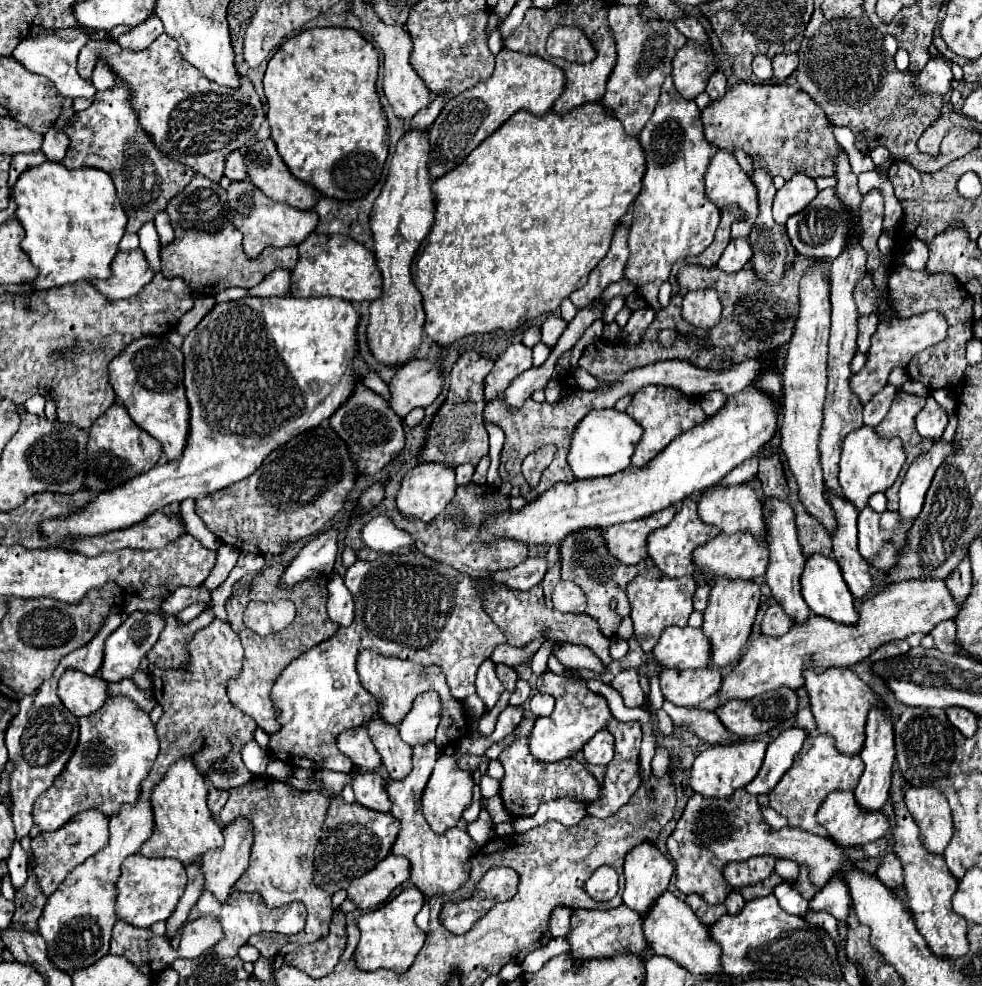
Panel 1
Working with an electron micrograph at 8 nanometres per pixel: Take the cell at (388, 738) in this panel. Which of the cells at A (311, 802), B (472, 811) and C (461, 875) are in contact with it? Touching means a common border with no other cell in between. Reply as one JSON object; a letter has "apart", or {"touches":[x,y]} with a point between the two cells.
{"A":"apart","B":"apart","C":{"touches":[408,773]}}

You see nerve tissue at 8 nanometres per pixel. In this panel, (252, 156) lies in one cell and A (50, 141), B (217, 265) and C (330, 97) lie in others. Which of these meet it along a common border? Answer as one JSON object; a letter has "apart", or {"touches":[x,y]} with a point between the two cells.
{"A":"apart","B":"apart","C":{"touches":[289,168]}}

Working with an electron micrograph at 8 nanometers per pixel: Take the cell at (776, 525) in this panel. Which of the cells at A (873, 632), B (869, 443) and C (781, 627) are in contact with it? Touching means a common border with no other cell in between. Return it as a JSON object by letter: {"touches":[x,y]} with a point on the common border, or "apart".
{"A":{"touches":[803,621]},"B":"apart","C":{"touches":[784,610]}}

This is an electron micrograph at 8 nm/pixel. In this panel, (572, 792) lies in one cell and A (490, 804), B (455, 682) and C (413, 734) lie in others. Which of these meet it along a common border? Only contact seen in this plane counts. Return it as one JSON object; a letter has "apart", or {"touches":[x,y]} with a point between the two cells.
{"A":{"touches":[503,806]},"B":"apart","C":"apart"}

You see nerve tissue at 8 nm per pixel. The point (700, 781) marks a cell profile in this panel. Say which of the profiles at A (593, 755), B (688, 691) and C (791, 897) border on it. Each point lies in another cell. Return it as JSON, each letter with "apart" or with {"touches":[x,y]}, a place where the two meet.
{"A":"apart","B":"apart","C":"apart"}

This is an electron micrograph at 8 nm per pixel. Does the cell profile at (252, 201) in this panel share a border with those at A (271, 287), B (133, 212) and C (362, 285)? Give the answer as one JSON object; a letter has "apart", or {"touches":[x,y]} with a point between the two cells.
{"A":"apart","B":"apart","C":{"touches":[305,238]}}

